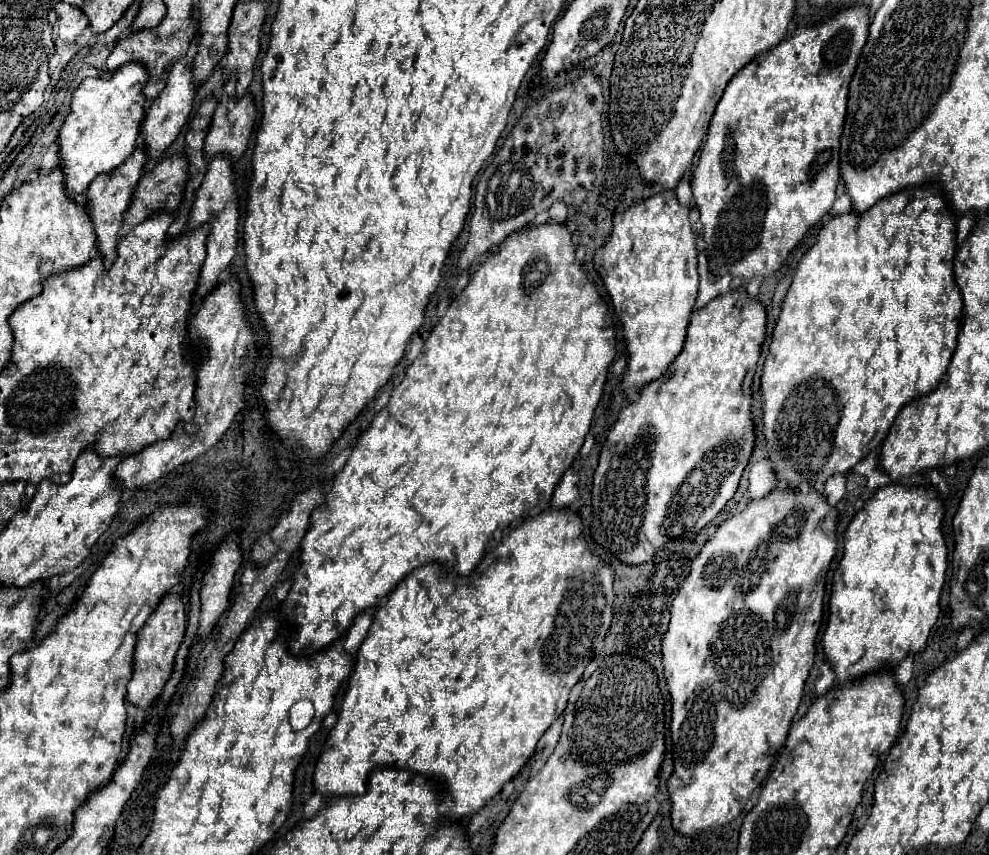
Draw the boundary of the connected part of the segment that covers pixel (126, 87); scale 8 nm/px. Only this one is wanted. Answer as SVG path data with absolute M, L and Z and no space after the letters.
M129 63L115 71L107 81L87 77L75 89L71 111L59 129L59 167L65 175L67 197L81 195L97 175L111 173L135 151L139 125L147 105L143 97L145 81L147 71L137 63Z

